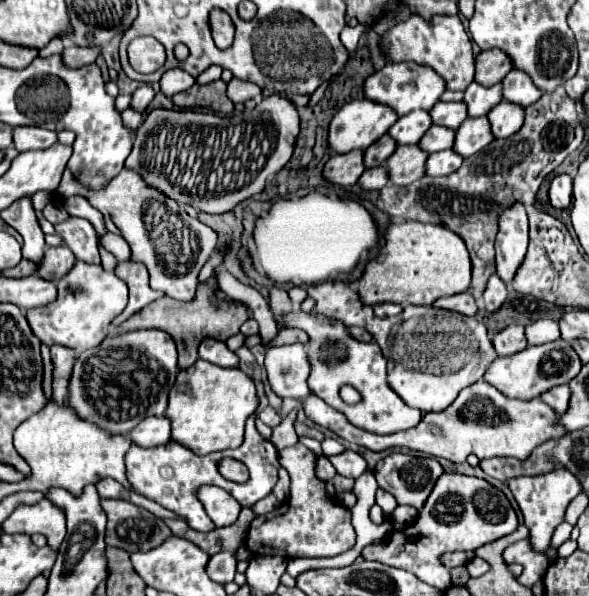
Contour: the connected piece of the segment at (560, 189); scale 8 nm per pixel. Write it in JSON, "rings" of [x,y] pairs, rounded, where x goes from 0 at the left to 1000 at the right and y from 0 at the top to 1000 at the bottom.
{"rings":[[[949,292],[939,299],[935,315],[932,315],[932,332],[942,349],[966,349],[969,342],[969,295],[966,292]]]}

